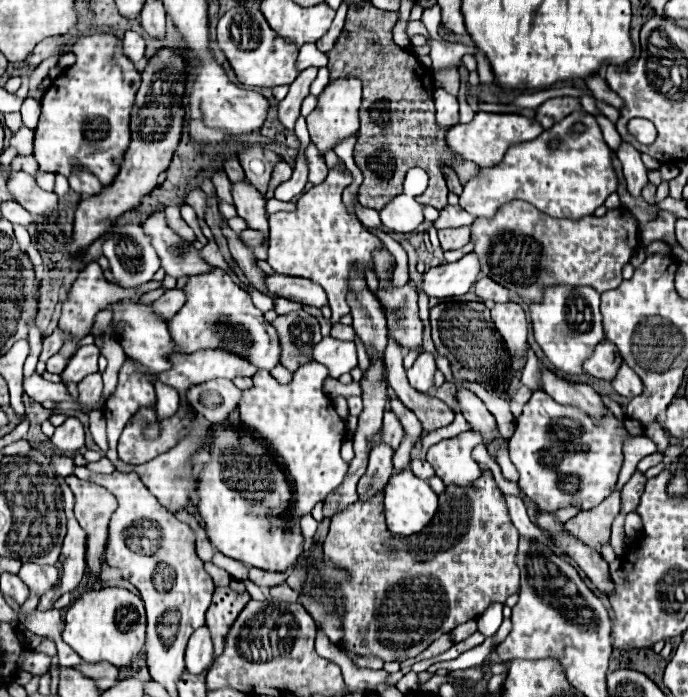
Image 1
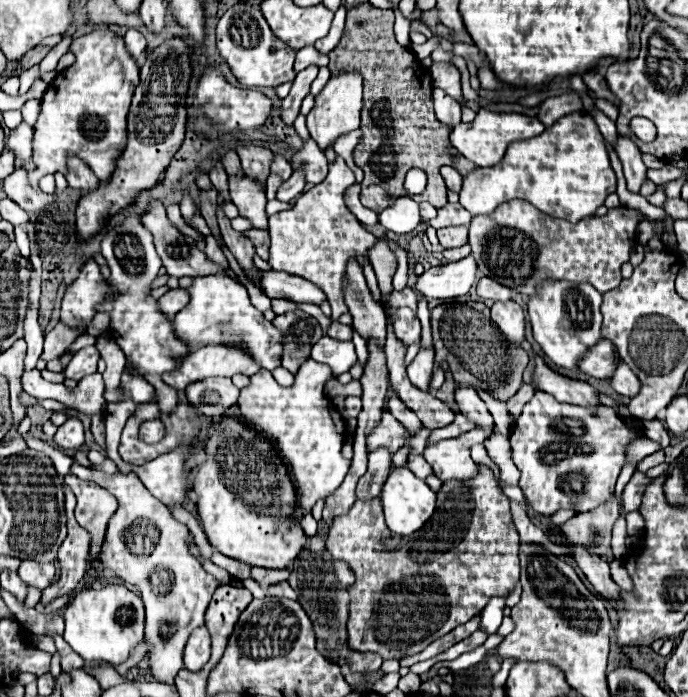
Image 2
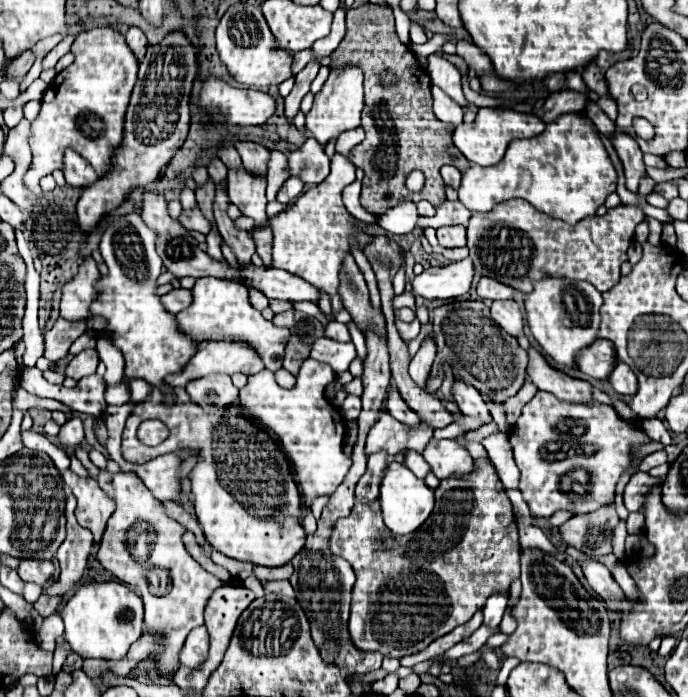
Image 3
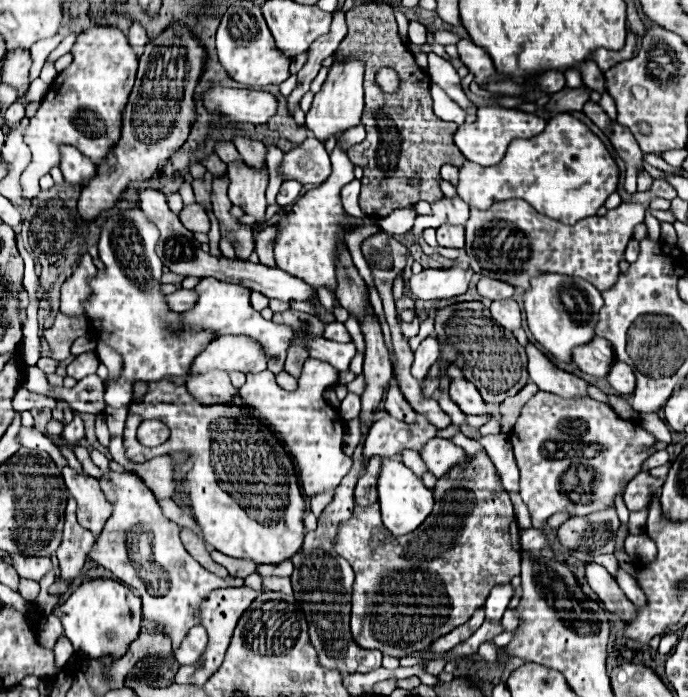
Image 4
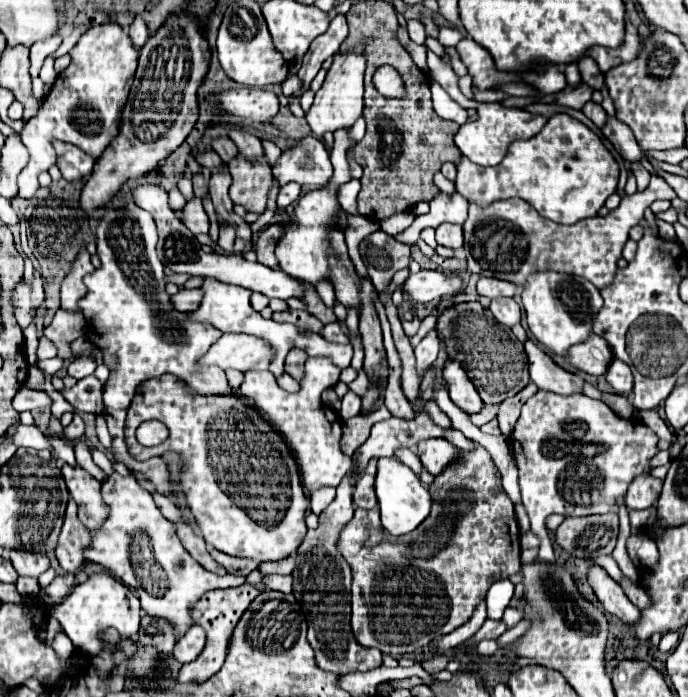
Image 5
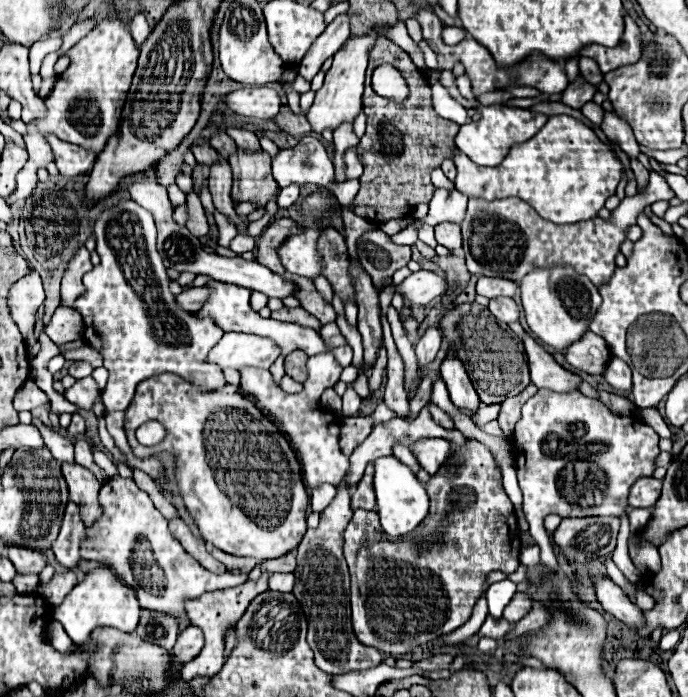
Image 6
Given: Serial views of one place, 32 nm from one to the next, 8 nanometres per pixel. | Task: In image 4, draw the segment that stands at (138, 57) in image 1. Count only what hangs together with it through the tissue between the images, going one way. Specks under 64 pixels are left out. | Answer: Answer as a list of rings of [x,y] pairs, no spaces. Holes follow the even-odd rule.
[[[134,22],[132,26],[130,26],[130,32],[128,32],[128,40],[130,40],[130,46],[136,50],[136,54],[140,56],[142,52],[144,52],[144,46],[148,44],[148,34],[146,34],[146,30],[142,28],[142,24],[140,22]]]

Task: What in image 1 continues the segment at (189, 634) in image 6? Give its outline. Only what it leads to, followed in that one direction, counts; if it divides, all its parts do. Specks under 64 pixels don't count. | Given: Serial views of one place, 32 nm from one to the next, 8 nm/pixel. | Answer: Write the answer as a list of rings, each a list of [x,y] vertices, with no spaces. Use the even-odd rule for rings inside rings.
[[[202,626],[200,630],[194,630],[194,634],[188,640],[186,656],[184,656],[186,670],[192,674],[204,672],[212,662],[212,654],[214,654],[214,648],[212,648],[212,638],[208,628]]]

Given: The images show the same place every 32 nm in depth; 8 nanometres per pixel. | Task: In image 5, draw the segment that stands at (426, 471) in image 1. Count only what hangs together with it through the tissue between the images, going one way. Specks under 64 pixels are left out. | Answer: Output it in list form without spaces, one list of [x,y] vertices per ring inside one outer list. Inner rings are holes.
[[[398,448],[394,456],[398,456],[400,462],[404,462],[408,468],[412,468],[414,474],[420,474],[420,472],[424,470],[424,468],[422,468],[422,462],[418,460],[418,456],[416,456],[410,448]]]

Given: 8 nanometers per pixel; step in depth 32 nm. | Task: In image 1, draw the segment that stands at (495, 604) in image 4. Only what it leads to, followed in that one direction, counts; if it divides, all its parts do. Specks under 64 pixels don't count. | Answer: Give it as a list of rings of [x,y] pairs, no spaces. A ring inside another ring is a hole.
[[[492,602],[488,610],[484,610],[484,614],[478,618],[478,632],[482,632],[486,638],[494,636],[498,626],[502,624],[502,618],[504,618],[502,608],[504,608],[502,602]]]

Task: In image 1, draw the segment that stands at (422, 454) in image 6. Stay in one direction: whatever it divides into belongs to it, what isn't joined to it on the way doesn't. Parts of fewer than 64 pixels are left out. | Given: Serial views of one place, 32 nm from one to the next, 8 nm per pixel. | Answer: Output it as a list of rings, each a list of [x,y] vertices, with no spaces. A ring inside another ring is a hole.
[[[462,432],[456,438],[440,440],[438,444],[430,446],[426,460],[432,464],[436,476],[444,480],[444,484],[470,486],[482,474],[480,466],[470,456],[472,448],[480,442],[480,432]]]

